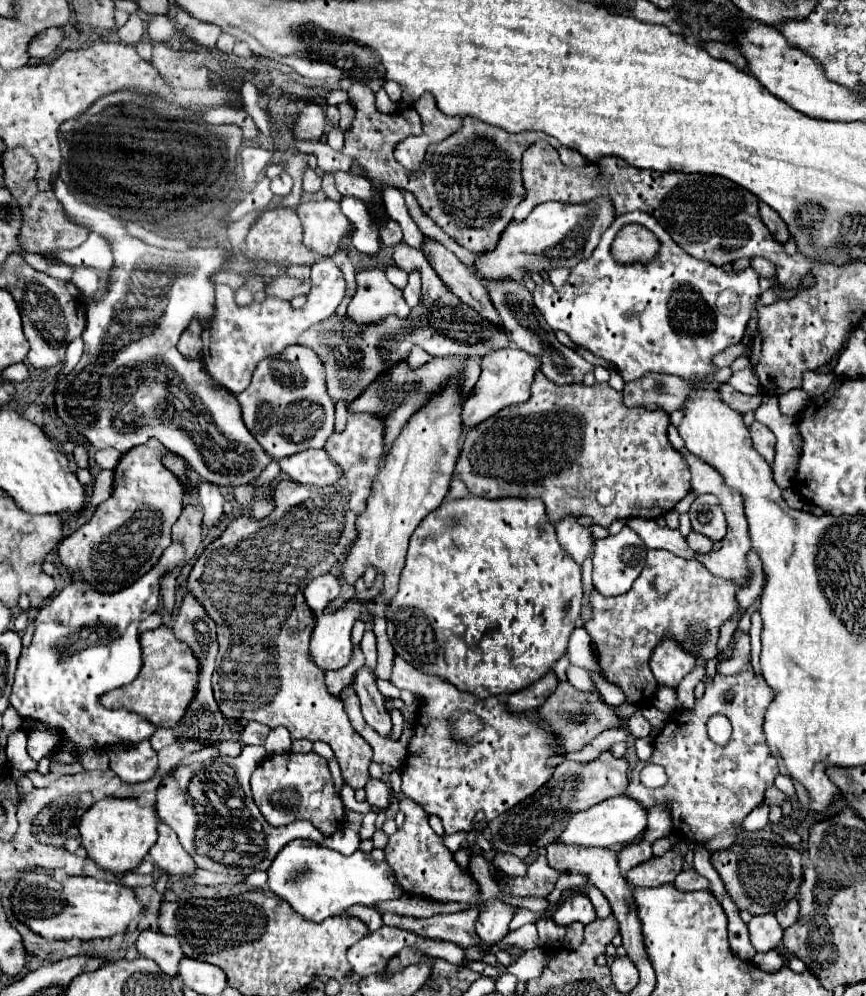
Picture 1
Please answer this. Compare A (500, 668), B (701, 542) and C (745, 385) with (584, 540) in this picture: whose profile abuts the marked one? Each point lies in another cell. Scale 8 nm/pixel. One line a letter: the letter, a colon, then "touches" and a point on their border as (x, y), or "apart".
A: touches (564, 550)
B: apart
C: apart

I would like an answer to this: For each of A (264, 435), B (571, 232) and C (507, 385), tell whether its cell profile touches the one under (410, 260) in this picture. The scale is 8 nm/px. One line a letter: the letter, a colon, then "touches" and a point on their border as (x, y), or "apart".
A: touches (324, 367)
B: apart
C: touches (495, 351)

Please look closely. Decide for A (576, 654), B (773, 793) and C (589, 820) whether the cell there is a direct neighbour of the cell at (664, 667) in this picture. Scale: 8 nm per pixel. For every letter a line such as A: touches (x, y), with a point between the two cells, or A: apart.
A: apart
B: apart
C: apart

